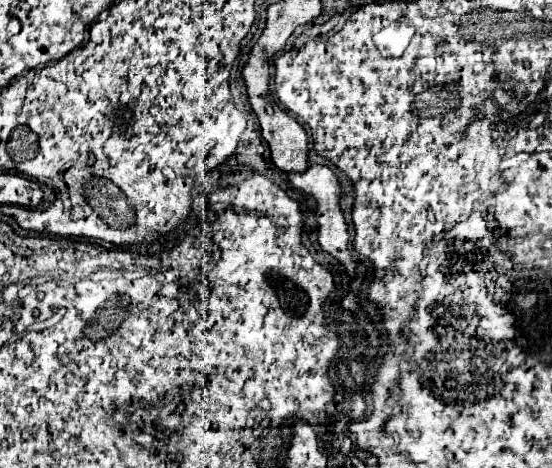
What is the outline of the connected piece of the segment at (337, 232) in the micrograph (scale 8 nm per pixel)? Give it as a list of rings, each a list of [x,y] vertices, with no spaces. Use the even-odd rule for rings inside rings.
[[[311,164],[307,166],[307,170],[303,172],[289,172],[289,180],[295,188],[301,188],[309,194],[315,196],[317,200],[317,222],[319,222],[319,244],[325,252],[333,254],[335,258],[339,258],[343,264],[345,264],[345,270],[353,276],[357,274],[357,266],[359,262],[353,258],[351,250],[349,250],[349,230],[347,230],[347,224],[345,224],[345,216],[343,216],[343,210],[341,210],[341,184],[335,176],[335,172],[329,168],[329,166],[321,166],[321,164]]]

